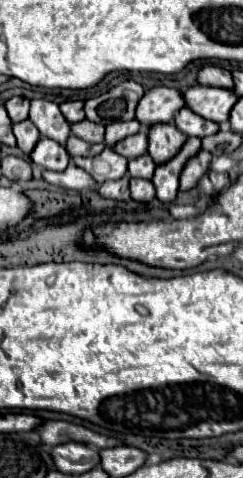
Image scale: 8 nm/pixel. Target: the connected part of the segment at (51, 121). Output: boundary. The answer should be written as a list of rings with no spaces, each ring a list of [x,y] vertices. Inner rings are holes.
[[[32,100],[30,116],[28,116],[42,136],[56,140],[58,144],[66,144],[70,136],[70,124],[62,116],[58,104],[48,100]]]

